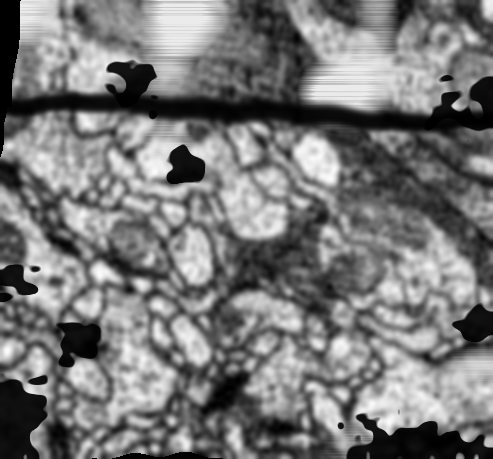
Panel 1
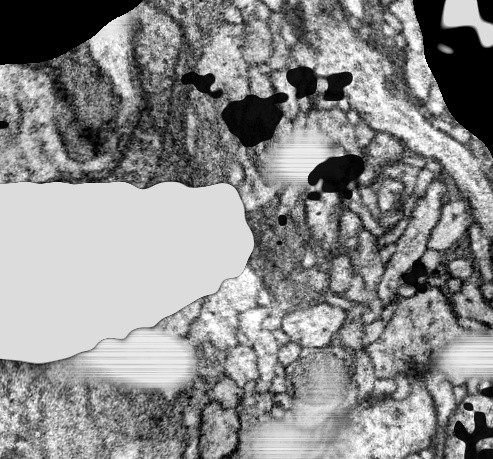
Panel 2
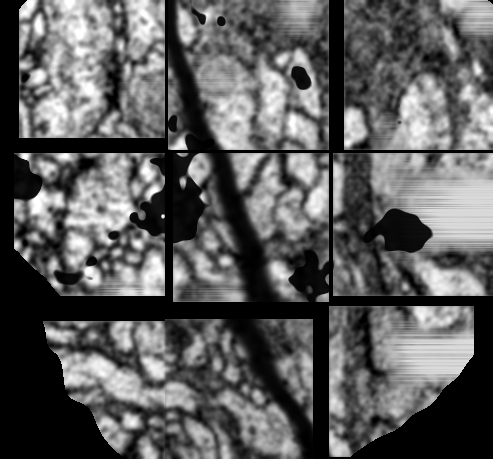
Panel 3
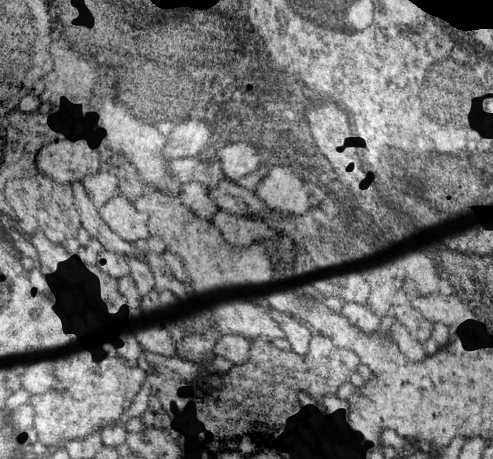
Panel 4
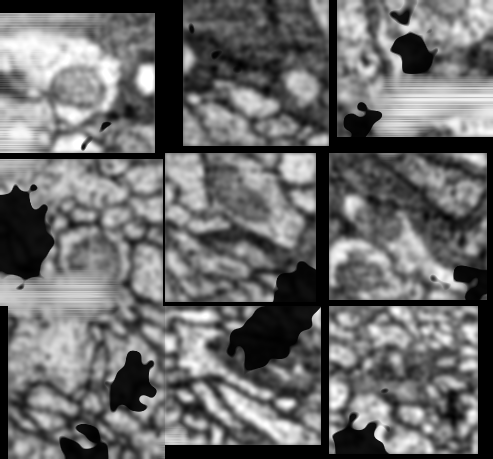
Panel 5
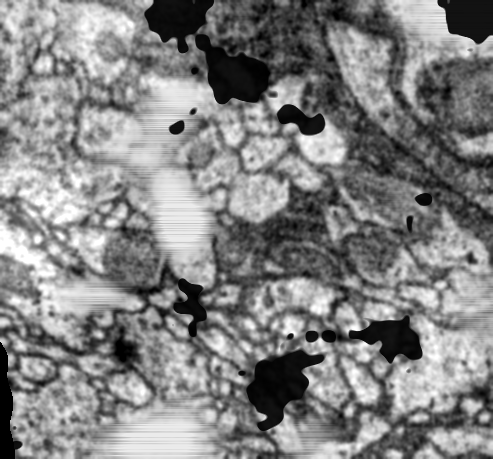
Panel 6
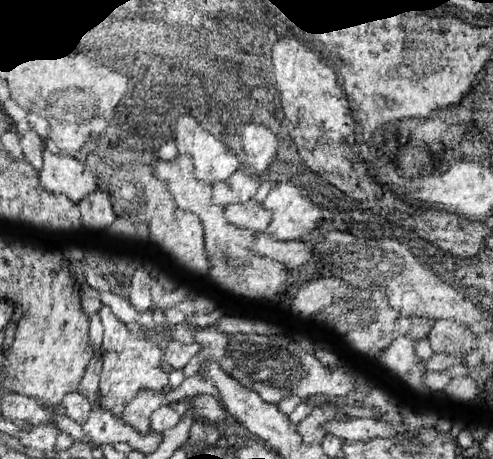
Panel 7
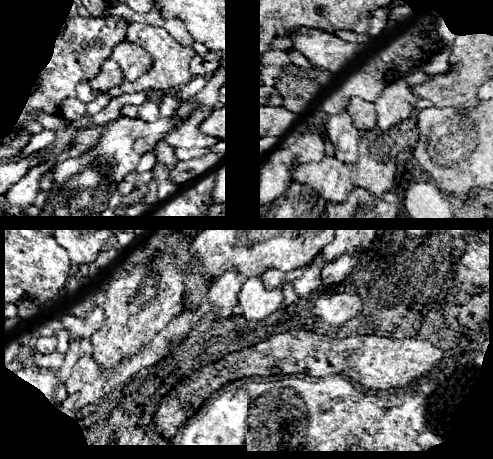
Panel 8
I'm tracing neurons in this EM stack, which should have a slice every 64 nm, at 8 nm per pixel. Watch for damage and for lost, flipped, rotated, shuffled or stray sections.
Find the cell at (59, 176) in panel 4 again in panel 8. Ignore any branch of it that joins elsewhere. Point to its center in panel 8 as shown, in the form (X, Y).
(396, 103)

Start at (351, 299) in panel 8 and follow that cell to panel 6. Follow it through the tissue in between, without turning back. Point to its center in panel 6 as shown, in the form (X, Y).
(286, 98)

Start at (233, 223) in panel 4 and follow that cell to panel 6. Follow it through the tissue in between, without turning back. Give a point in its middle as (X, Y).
(307, 180)

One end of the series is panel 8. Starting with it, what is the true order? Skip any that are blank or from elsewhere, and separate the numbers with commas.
8, 5, 7, 3, 2, 6, 1, 4

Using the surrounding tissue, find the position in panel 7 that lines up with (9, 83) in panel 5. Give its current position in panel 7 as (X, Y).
(1, 101)

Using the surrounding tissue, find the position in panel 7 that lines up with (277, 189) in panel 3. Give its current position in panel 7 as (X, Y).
(238, 246)

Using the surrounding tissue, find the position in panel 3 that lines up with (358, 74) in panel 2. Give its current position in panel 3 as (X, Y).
(254, 428)

